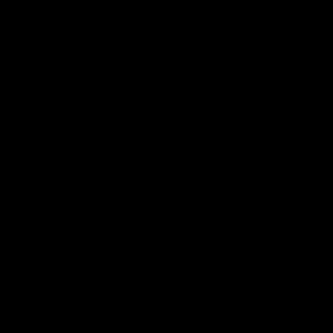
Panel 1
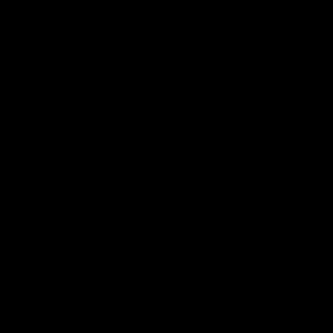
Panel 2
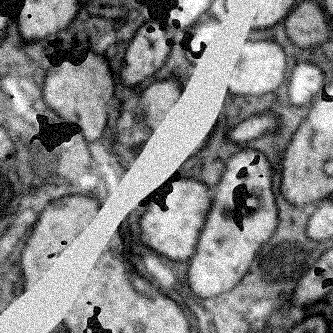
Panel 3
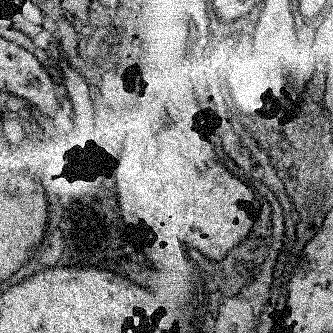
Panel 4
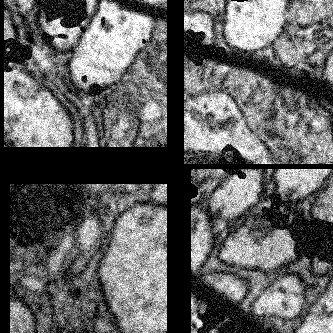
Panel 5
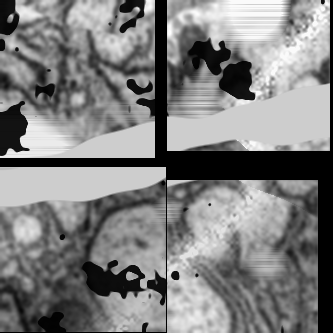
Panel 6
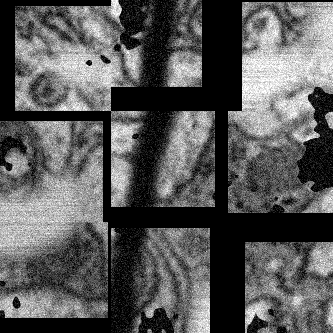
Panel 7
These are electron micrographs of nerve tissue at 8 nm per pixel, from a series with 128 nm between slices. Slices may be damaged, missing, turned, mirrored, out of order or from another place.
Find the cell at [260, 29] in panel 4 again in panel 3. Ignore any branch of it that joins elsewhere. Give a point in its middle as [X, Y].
[231, 239]

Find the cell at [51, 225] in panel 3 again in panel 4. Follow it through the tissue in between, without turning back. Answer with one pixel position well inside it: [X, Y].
[161, 148]

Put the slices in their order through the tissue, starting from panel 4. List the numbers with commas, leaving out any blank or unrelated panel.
4, 6, 7, 5, 3

